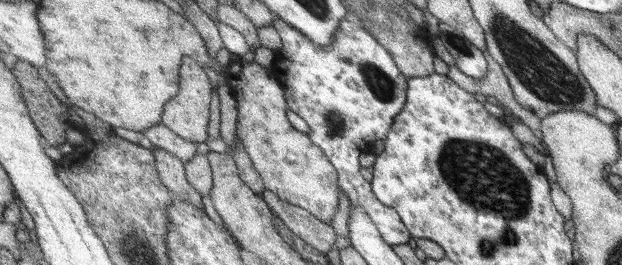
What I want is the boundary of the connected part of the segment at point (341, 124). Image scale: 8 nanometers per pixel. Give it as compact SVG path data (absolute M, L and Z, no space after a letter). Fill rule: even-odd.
M280 17L275 19L274 27L283 39L283 47L279 53L275 54L272 75L279 80L284 90L287 90L290 110L293 110L310 126L308 135L327 154L336 167L340 188L350 197L352 203L362 207L370 215L370 219L377 224L386 242L388 244L410 242L410 238L413 238L412 233L404 224L399 212L380 202L373 191L372 182L367 182L360 174L362 152L372 152L374 142L387 137L394 119L403 111L408 100L409 78L400 71L395 59L386 50L383 43L366 30L358 20L351 17L340 21L332 44L325 47L312 42L307 34Z

